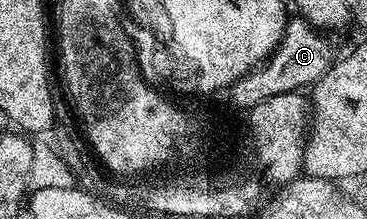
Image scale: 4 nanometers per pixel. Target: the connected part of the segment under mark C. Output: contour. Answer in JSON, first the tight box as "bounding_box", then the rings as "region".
{"bounding_box":[231,17,335,111],"region":[[[300,17],[290,18],[285,24],[280,44],[268,61],[257,66],[247,76],[240,77],[231,87],[232,105],[242,111],[248,111],[272,95],[292,93],[316,84],[335,59],[333,49],[324,37],[326,36],[322,32]]]}

